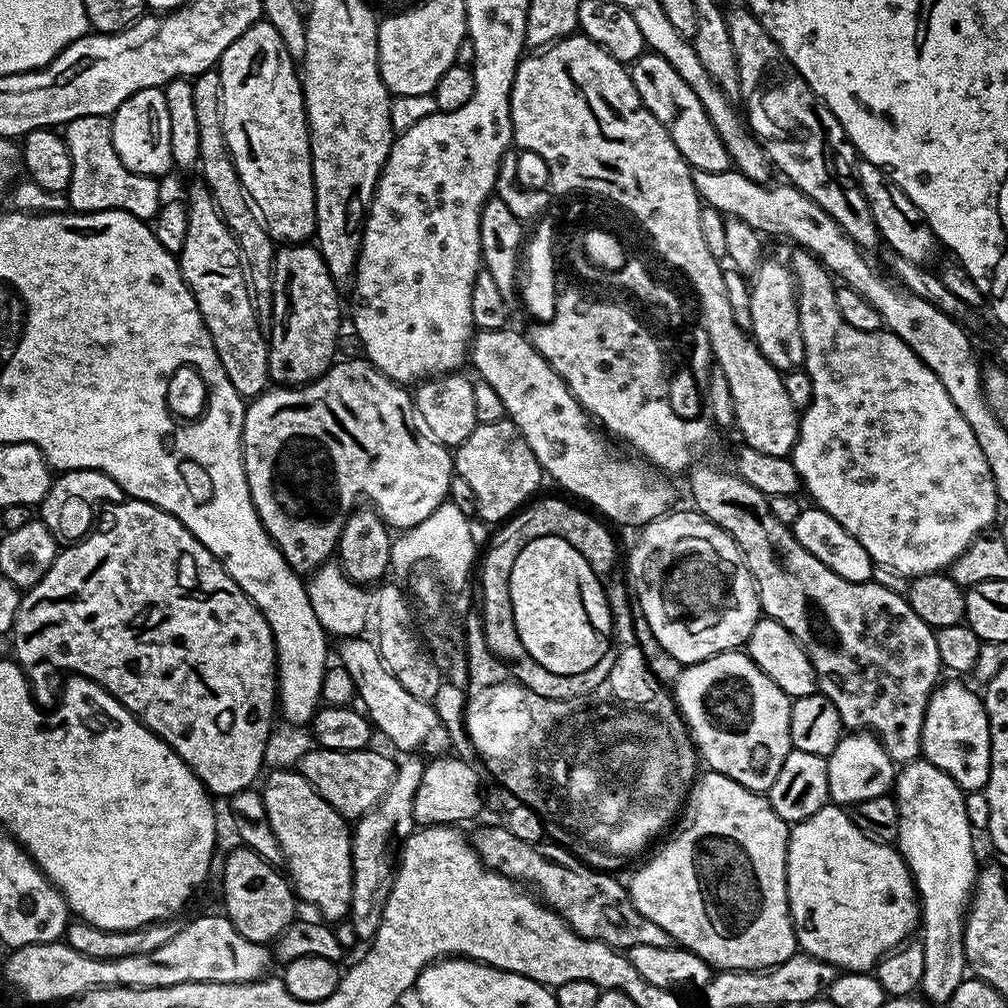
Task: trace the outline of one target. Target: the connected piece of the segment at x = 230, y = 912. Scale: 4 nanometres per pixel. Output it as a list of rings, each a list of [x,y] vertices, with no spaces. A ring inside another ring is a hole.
[[[236,846],[224,860],[223,911],[229,922],[238,930],[238,934],[259,944],[275,941],[276,937],[282,934],[282,930],[289,928],[298,916],[298,900],[294,889],[282,872],[280,877],[280,872],[281,869],[277,865],[243,846]]]

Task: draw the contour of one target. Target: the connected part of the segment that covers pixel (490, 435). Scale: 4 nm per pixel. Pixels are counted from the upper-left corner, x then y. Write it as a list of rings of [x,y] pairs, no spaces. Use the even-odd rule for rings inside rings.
[[[507,418],[477,424],[470,438],[455,449],[454,472],[466,478],[470,490],[474,490],[476,516],[488,524],[504,519],[507,521],[513,514],[519,513],[537,495],[536,487],[542,477],[540,464],[534,458],[526,438],[522,438],[516,423]]]

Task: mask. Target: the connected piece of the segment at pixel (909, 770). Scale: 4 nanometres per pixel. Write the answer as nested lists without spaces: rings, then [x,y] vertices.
[[[917,758],[908,761],[906,764],[899,765],[894,781],[894,799],[898,806],[898,834],[896,835],[894,844],[899,851],[900,857],[905,860],[909,870],[912,871],[912,881],[916,883],[916,891],[919,899],[922,901],[920,905],[920,924],[922,925],[922,932],[924,928],[922,947],[924,949],[924,957],[926,958],[926,970],[922,970],[922,982],[920,983],[919,991],[922,993],[925,1001],[931,1002],[931,1000],[933,1000],[934,1003],[940,1004],[940,1006],[947,1005],[950,994],[954,994],[954,990],[958,990],[958,986],[966,978],[966,961],[964,958],[964,917],[972,898],[972,888],[976,884],[978,863],[976,864],[976,848],[972,845],[974,830],[970,826],[970,818],[966,818],[965,795],[966,793],[964,789],[957,786],[954,782],[954,778],[950,778],[950,774],[938,770],[938,766],[934,766],[929,760]]]

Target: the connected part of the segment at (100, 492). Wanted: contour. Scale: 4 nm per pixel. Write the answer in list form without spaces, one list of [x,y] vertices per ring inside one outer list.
[[[80,468],[77,472],[60,472],[53,479],[46,498],[38,505],[38,518],[61,545],[77,544],[93,531],[98,514],[103,513],[113,504],[124,503],[125,499],[125,494],[118,486],[118,482],[114,482],[114,478],[98,470]]]

